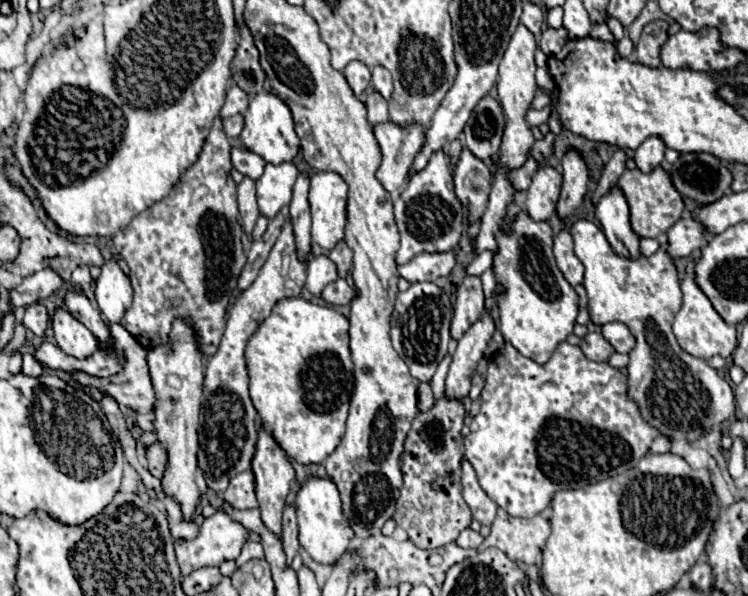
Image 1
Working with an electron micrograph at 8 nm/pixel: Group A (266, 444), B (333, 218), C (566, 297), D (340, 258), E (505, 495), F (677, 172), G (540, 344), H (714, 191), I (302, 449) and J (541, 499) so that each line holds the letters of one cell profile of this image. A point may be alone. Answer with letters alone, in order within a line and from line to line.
A
B
C G
D
E J
F H
I

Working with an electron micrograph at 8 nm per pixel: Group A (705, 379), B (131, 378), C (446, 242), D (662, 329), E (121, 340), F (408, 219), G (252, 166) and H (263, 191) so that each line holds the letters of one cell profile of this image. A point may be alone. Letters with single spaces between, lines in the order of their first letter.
A D
B E
C F
G
H

